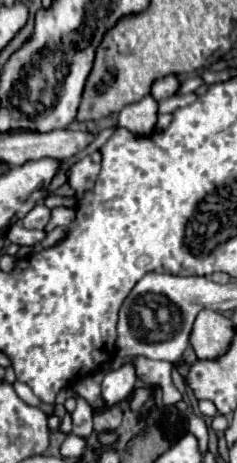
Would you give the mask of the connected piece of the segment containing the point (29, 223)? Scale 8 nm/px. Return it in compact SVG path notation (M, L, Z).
M38 203L24 219L22 219L22 225L28 227L28 229L44 229L46 223L50 221L50 209L42 203Z

